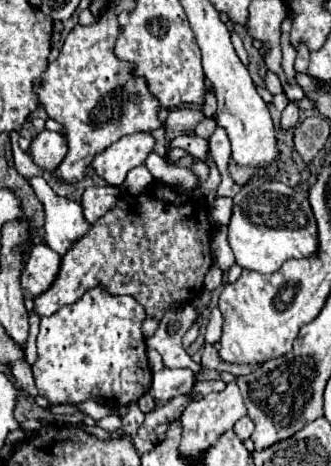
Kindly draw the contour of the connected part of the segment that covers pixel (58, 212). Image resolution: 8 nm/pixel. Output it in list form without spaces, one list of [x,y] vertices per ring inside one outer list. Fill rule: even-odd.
[[[33,177],[31,187],[45,207],[45,243],[59,255],[65,255],[65,251],[89,231],[81,205],[57,195],[43,177]]]

